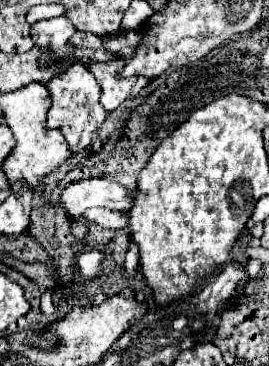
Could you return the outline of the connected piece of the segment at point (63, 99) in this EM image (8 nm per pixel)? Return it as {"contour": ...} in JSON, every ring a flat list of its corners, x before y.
{"contour":[[71,63,65,69,59,65,55,69,53,79,47,81,47,89,53,99,53,105,47,115,47,127,61,129,71,151,81,151,81,149,89,151,91,141,93,141,93,131,97,131,101,127,103,119,107,117,107,111,99,103,101,87,97,85,95,77,87,71,87,67,83,63]]}

